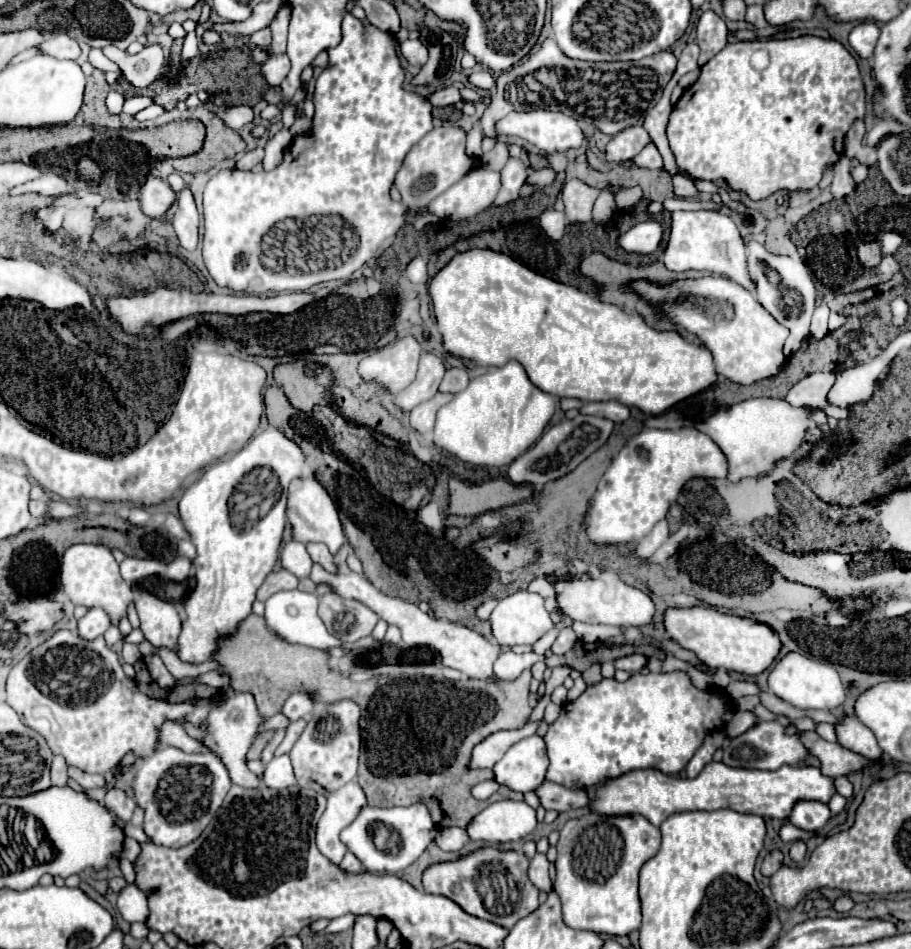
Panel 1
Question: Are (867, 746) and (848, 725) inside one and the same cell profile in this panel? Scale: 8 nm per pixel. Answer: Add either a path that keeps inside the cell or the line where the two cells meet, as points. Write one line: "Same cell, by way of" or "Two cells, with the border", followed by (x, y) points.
Same cell, by way of (860, 734)

